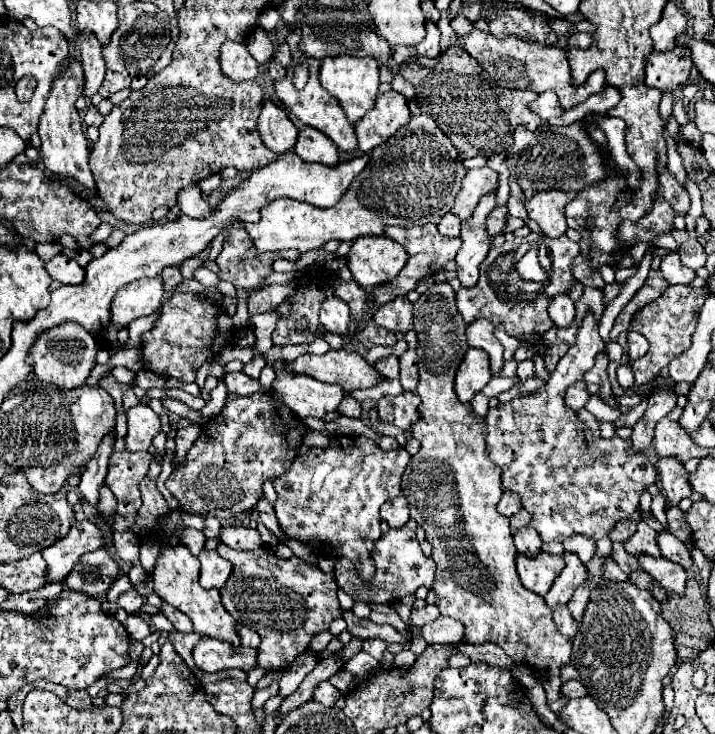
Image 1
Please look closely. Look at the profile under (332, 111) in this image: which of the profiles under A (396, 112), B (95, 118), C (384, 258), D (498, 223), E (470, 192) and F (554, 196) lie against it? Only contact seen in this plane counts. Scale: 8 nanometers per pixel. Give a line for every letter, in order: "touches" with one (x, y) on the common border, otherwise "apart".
A: touches (356, 137)
B: apart
C: apart
D: apart
E: apart
F: apart

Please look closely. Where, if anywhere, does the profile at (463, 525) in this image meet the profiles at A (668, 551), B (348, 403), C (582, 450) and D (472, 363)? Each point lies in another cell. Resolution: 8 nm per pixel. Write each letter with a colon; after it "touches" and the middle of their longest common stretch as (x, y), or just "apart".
A: apart
B: apart
C: touches (489, 456)
D: touches (455, 379)

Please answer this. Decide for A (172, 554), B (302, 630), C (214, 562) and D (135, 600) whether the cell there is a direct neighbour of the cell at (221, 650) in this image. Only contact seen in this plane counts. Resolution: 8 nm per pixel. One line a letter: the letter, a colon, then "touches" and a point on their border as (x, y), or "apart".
A: touches (222, 640)
B: touches (256, 657)
C: apart
D: apart

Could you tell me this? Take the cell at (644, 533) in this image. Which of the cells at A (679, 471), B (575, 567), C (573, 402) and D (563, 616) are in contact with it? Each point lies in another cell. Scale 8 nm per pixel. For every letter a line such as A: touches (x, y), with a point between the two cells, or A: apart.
A: apart
B: apart
C: apart
D: apart

